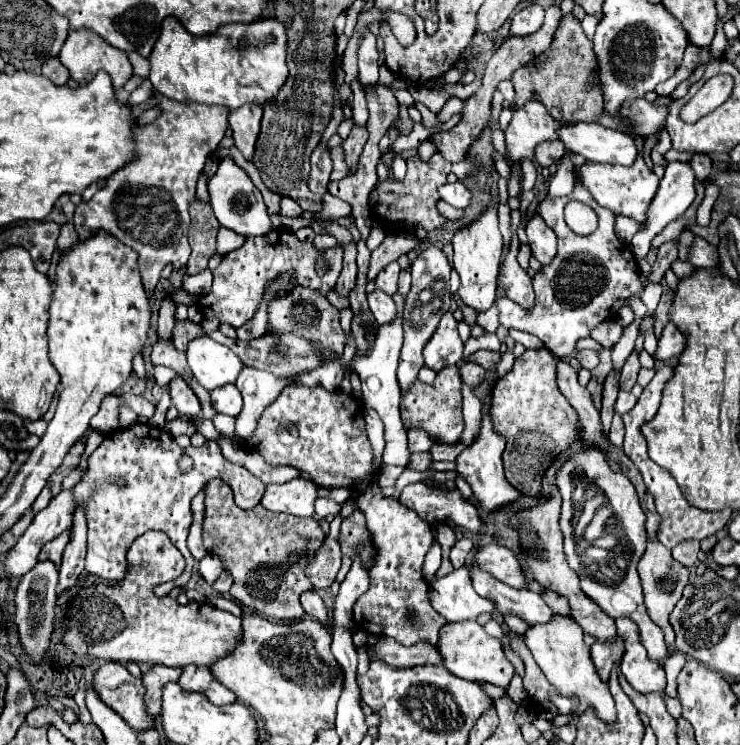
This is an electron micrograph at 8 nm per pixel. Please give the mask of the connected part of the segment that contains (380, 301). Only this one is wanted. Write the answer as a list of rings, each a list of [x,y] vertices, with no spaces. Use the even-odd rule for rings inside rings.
[[[375,290],[367,298],[369,298],[369,308],[371,308],[371,312],[373,312],[379,326],[389,324],[389,322],[393,322],[397,318],[397,306],[395,306],[395,302],[393,302],[393,298],[389,294]]]

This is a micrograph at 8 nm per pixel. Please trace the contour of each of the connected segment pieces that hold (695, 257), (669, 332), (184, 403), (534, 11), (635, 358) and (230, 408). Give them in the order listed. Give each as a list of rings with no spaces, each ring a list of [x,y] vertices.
[[[695,236],[695,242],[693,242],[691,254],[689,254],[689,262],[693,262],[699,268],[715,268],[719,262],[717,248],[711,246],[709,242],[705,242],[703,238]]]
[[[669,322],[663,328],[663,334],[659,338],[659,346],[657,346],[655,358],[657,360],[669,360],[673,356],[679,356],[685,350],[685,344],[687,344],[685,334],[681,330],[677,330],[677,326],[673,322]]]
[[[179,376],[169,384],[169,394],[171,394],[171,402],[175,404],[179,414],[187,414],[187,416],[201,414],[201,406],[199,406],[197,396],[193,396],[193,390]]]
[[[531,4],[531,6],[515,12],[515,16],[511,20],[511,36],[523,38],[523,36],[535,34],[543,26],[543,18],[545,18],[545,12],[537,4]]]
[[[631,352],[631,356],[627,358],[627,362],[625,362],[623,370],[621,370],[621,378],[619,378],[621,390],[629,392],[633,388],[633,384],[637,382],[639,368],[641,368],[641,364],[639,364],[639,352]]]
[[[225,386],[225,388],[213,390],[211,402],[219,414],[227,414],[233,418],[239,416],[239,412],[243,408],[243,398],[241,398],[241,392],[237,390],[237,386]]]

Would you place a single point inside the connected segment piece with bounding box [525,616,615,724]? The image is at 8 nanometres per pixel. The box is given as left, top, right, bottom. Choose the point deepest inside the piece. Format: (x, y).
(558, 648)

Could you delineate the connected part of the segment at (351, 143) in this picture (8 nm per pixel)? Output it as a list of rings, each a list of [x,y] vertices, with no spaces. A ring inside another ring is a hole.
[[[353,124],[349,138],[343,142],[343,148],[347,152],[347,164],[349,164],[351,172],[357,170],[357,160],[359,160],[359,154],[361,154],[361,148],[365,146],[365,142],[367,142],[367,128]]]

